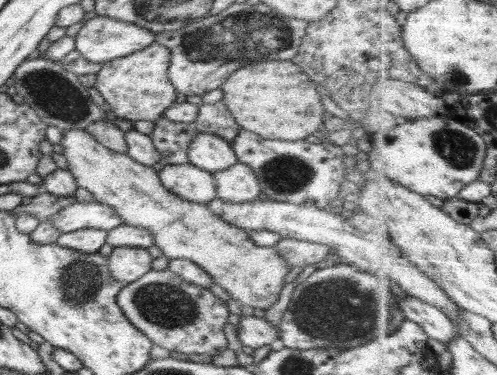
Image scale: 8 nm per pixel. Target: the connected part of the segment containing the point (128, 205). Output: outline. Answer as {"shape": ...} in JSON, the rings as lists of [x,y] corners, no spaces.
{"shape":[[[84,130],[63,133],[64,137],[59,144],[63,146],[63,155],[67,158],[67,170],[75,177],[78,187],[83,187],[91,192],[95,201],[115,209],[115,213],[123,219],[125,225],[147,229],[153,237],[154,244],[161,249],[166,258],[187,259],[199,265],[204,271],[211,274],[213,283],[220,285],[241,305],[266,310],[279,299],[279,293],[285,285],[285,275],[290,269],[288,263],[280,257],[281,255],[275,251],[274,247],[255,245],[246,230],[223,221],[223,218],[211,212],[206,204],[187,201],[175,195],[167,189],[167,186],[163,186],[163,182],[153,166],[143,165],[126,153],[117,153],[107,149]]]}

